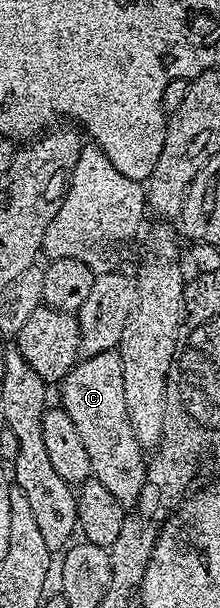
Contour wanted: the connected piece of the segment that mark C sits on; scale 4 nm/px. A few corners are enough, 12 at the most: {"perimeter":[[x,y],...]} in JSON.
{"perimeter":[[114,350],[78,359],[60,407],[92,479],[132,509],[147,460]]}

